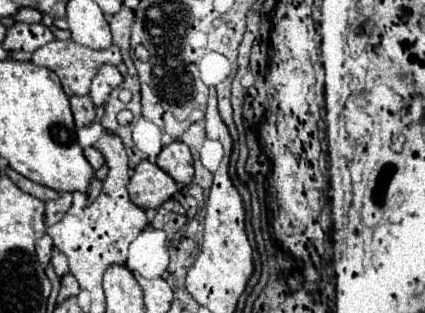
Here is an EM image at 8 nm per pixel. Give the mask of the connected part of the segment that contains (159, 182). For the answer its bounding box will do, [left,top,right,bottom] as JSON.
[128,160,178,210]

